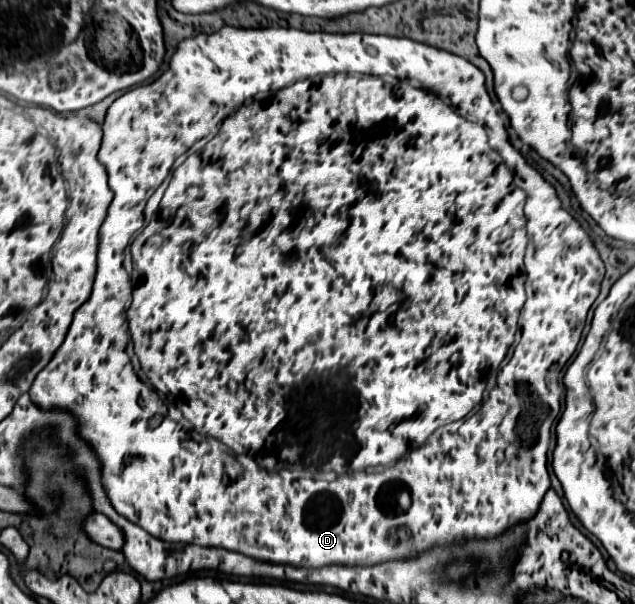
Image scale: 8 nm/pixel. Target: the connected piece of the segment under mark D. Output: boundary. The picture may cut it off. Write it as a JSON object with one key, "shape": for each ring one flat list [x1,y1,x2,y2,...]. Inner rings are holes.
{"shape":[[222,27,222,29,220,29,220,31,216,31,216,33,210,33,210,35,204,35,204,33,200,33,200,35,196,35,196,37,190,37,190,39,184,39,184,41,180,41,180,43,178,43,178,45,176,45,176,51,174,51,174,55,172,55,172,57,170,57,170,65,168,65,168,69,166,69,166,71,164,71,164,73,162,73,162,75,160,75,160,77,158,77,158,79,156,79,156,81,154,81,154,83,150,83,150,85,140,85,140,87,134,87,134,89,130,89,130,91,126,91,126,93,124,93,124,95,120,95,120,97,118,97,118,99,116,99,116,101,114,101,114,103,112,103,112,105,110,105,110,107,108,107,108,111,106,111,106,117,104,117,104,123,102,123,102,131,104,131,104,137,102,137,102,147,100,147,100,153,98,153,98,159,100,159,100,163,102,163,102,165,104,165,104,167,106,167,106,171,108,171,108,185,110,185,110,189,112,189,112,193,114,193,114,199,112,199,112,203,110,203,110,207,108,207,108,215,106,215,106,219,104,219,104,223,102,223,102,229,100,229,100,249,98,249,98,273,96,273,96,281,94,281,94,289,92,289,92,295,90,295,90,299,88,299,88,301,86,301,86,303,84,303,84,305,82,305,82,307,78,307,78,309,76,309,76,313,74,313,74,321,72,321,72,325,70,325,70,331,68,331,68,335,66,335,66,339,64,339,64,345,62,345,62,347,58,347,58,351,56,351,56,353,54,353,54,357,52,357,52,359,50,359,50,363,48,363,48,365,46,365,46,367,44,367,44,369,42,369,42,371,40,371,40,373,38,373,38,375,36,375,36,379,34,379,34,385,32,385,32,387,30,387,30,397,32,397,32,401,34,401,34,403,36,403,36,405,38,405,38,407,40,407,40,409,52,409,52,407,60,407,60,409,70,409,70,411,72,411,72,413,74,413,74,415,76,415,76,417,78,417,78,421,80,421,80,435,82,435,82,437,84,437,84,439,86,439,86,441,90,441,90,443,92,443,92,447,94,447,94,449,96,449,96,453,98,453,98,459,100,459,100,461,102,461,102,465,104,465,104,487,106,487,106,491,108,491,108,495,110,495,110,501,112,501,112,505,114,505,114,509,116,509,116,511,118,511,118,513,120,513,120,515,124,515,124,517,126,517,126,519,130,519,130,521,134,521,134,523,136,523,136,525,140,525,140,527,142,527,142,529,146,529,146,531,148,531,148,533,150,533,150,535,154,535,154,537,158,537,158,539,164,539,164,541,182,541,182,543,194,543,194,545,214,545,214,547,224,547,224,549,234,549,234,551,236,551,236,553,242,553,242,555,248,555,248,557,254,557,254,559,260,559,260,561,270,561,270,563,290,563,290,565,296,565,296,567,314,567,314,569,316,569,316,567,324,567,324,565,330,565,330,563,340,563,340,565,376,565,376,563,382,563,382,561,388,561,388,559,398,559,398,557,412,557,412,555,416,555,416,553,420,553,420,551,424,551,424,549,428,549,428,547,432,547,432,545,434,545,434,543,440,543,440,545,446,545,446,543,452,543,452,541,464,541,464,539,470,539,470,537,494,537,494,535,498,535,498,533,502,533,502,531,504,531,504,529,508,529,508,527,510,527,510,525,514,525,514,523,518,523,518,521,524,521,524,519,530,519,530,517,532,517,532,515,534,515,534,513,536,513,536,511,538,511,538,505,540,505,540,503,542,503,542,497,544,497,544,493,546,493,546,491,548,491,548,489,550,489,550,477,548,477,548,467,546,467,546,451,548,451,548,443,550,443,550,427,552,427,552,423,554,423,554,419,556,419,556,417,558,417,558,413,560,413,560,387,558,387,558,377,560,377,560,371,562,371,562,369,552,369,552,365,558,365,558,367,564,367,564,365,566,365,566,361,568,361,568,359,570,359,570,357,572,357,572,353,574,353,574,351,576,351,576,345,578,345,578,341,580,341,580,337,582,337,582,331,584,331,584,323,586,323,586,315,588,315,588,309,590,309,590,307,592,307,592,303,594,303,594,301,596,301,596,297,598,297,598,293,600,293,600,283,602,283,602,279,604,279,604,276,605,276,605,272,606,272,606,270,605,270,605,266,604,266,604,263,602,263,602,259,600,259,600,255,598,255,598,251,596,251,596,247,594,247,594,243,592,243,592,239,590,239,590,237,588,237,588,233,586,233,586,231,584,231,584,229,582,229,582,227,580,227,580,223,578,223,578,221,574,221,574,219,572,219,572,217,568,217,568,221,566,221,566,211,564,211,564,209,562,209,562,203,560,203,560,199,558,199,558,195,556,195,556,189,554,189,554,187,552,187,552,185,550,185,550,183,548,183,548,181,546,181,546,179,544,179,544,177,542,177,542,175,540,175,540,172,539,172,539,171,537,171,537,170,536,170,536,169,535,169,535,168,534,168,534,167,532,167,532,166,531,166,531,165,530,165,530,164,529,164,529,163,528,163,528,162,527,162,527,161,526,161,526,159,525,159,525,158,524,158,524,156,523,156,523,155,522,155,522,154,521,154,521,153,520,153,520,152,519,152,519,151,518,151,518,150,517,150,517,149,515,149,515,148,514,148,514,146,513,146,513,145,512,145,512,144,511,144,511,142,510,142,510,139,509,139,509,137,508,137,508,133,507,133,507,131,506,131,506,127,504,127,504,123,503,123,503,121,502,121,502,118,501,118,501,116,500,116,500,114,499,114,499,112,498,112,498,111,496,111,496,110,497,110,497,109,496,109,496,107,495,107,495,105,494,105,494,104,493,104,493,102,492,102,492,100,491,100,491,98,490,98,490,97,488,97,488,91,486,91,486,85,484,85,484,73,482,73,482,71,480,71,480,69,478,69,478,67,476,67,476,65,472,65,472,63,470,63,470,61,466,61,466,59,462,59,462,57,458,57,458,55,454,55,454,53,448,53,448,51,442,51,442,49,436,49,436,47,432,47,432,45,424,45,424,43,418,43,418,41,410,41,410,39,406,39,406,37,388,37,388,35,366,35,366,33,346,33,346,35,340,35,340,33,308,33,308,31,300,31,300,29,292,29,292,27,264,27,264,29,236,29,236,27],[204,137,212,137,212,139,210,139,210,141,208,141,208,143,206,143,206,145,204,145,204,147,202,147,202,149,200,149,200,151,194,151,194,153,190,153,190,155,188,155,188,159,186,159,186,161,184,161,184,163,182,163,182,171,180,171,180,175,178,175,178,167,176,167,176,171,174,171,174,173,172,173,172,181,170,181,170,185,168,185,168,189,166,189,166,193,164,193,164,197,162,197,162,201,160,201,160,209,158,209,158,213,156,213,156,217,154,217,154,219,152,219,152,221,150,221,150,225,148,225,148,227,146,227,146,229,144,229,144,231,142,231,142,233,140,233,140,235,138,235,138,237,136,237,136,239,134,239,134,243,132,243,132,245,130,245,130,251,132,251,132,263,134,263,134,267,132,267,132,281,134,281,134,289,132,289,132,305,130,305,130,307,129,307,129,309,128,309,128,310,127,310,127,311,126,311,126,303,128,303,128,299,130,299,130,277,128,277,128,273,126,273,126,269,124,269,124,265,122,265,122,261,124,261,124,249,126,249,126,247,128,247,128,243,130,243,130,237,132,237,132,235,134,235,134,231,136,231,136,229,140,229,140,225,142,225,142,223,144,223,144,205,146,205,146,201,148,201,148,199,150,199,150,195,152,195,152,193,154,193,154,191,156,191,156,187,158,187,158,185,160,185,160,183,162,183,162,181,164,181,164,179,166,179,166,175,168,175,168,171,170,171,170,167,172,167,172,163,174,163,174,161,176,161,176,157,178,157,178,155,182,155,182,153,186,153,186,151,188,151,188,149,190,149,190,147,192,147,192,145,194,145,194,143,196,143,196,141,198,141,198,139,204,139],[511,159,514,159,514,163,516,163,516,164,515,164,515,165,514,165,514,167,513,167,513,169,512,169,512,170,511,170,511,172,512,172,512,173,510,173,510,167,509,167,509,169,508,169,508,167,506,167,506,164,508,164,508,163,507,163,507,161,510,161,510,160,511,160],[518,325,520,325,520,331,522,331,522,333,520,333,520,343,518,343,518,345,516,345,516,349,514,349,514,353,512,353,512,359,510,359,510,363,508,363,508,365,504,365,504,367,502,367,502,369,500,369,500,373,498,373,498,381,496,381,496,387,494,387,494,389,492,389,492,391,490,391,490,393,488,393,488,399,486,399,486,401,482,401,482,395,484,395,484,387,486,387,486,375,488,375,488,373,490,373,490,371,492,371,492,373,494,373,494,369,498,369,498,367,500,367,500,363,502,363,502,359,504,359,504,357,506,357,506,351,508,351,508,347,510,347,510,345,512,345,512,341,514,341,514,333,516,333,516,329,518,329],[130,337,131,337,131,341,132,341,132,342,133,342,133,344,134,344,134,349,136,349,136,355,138,355,138,359,140,359,140,365,142,365,142,369,144,369,144,371,146,371,146,375,148,375,148,379,150,379,150,383,152,383,152,385,154,385,154,387,152,387,152,385,150,385,150,383,144,383,144,381,140,381,140,379,138,379,138,375,136,375,136,373,134,373,134,367,132,367,132,361,130,361,130,357,128,357,128,353,126,353,126,347,128,347,128,339,130,339],[156,389,158,389,158,393,162,393,162,397,166,397,166,401,168,401,168,403,172,403,172,405,176,405,176,407,180,407,180,411,182,411,182,413,184,413,184,417,186,417,186,419,188,419,188,421,190,421,190,423,192,423,192,425,194,425,194,429,196,429,196,431,198,431,198,433,192,433,192,431,186,431,186,429,182,429,182,427,180,427,180,425,178,425,178,423,176,423,176,421,172,421,172,419,170,419,170,417,168,417,168,405,166,405,166,403,164,403,164,401,162,401,162,399,160,399,160,397,158,397,158,393,156,393],[294,415,298,415,298,417,312,417,312,419,314,419,314,421,318,421,318,423,320,423,320,425,318,425,318,437,316,437,316,429,314,429,314,431,310,431,310,435,308,435,308,433,302,433,302,431,298,431,298,429,292,429,292,427,290,427,290,425,292,425,292,417,294,417],[304,441,320,441,320,443,324,443,324,449,334,449,334,451,340,451,340,453,344,453,344,455,346,455,346,459,348,459,348,463,350,463,350,465,352,465,352,463,366,463,366,467,370,467,370,469,368,469,368,471,364,471,364,469,360,469,360,471,352,471,352,469,350,469,350,471,348,471,348,473,344,473,344,475,338,475,338,477,336,477,336,479,334,479,334,481,318,481,318,479,292,479,292,481,284,481,284,479,282,479,282,477,280,477,280,469,290,469,290,467,292,467,292,465,294,465,294,463,298,463,298,461,300,461,300,459,296,459,296,455,298,455,298,453,302,453,302,443,304,443],[236,453,246,453,246,455,250,455,250,457,252,457,252,459,256,459,256,463,258,463,258,467,260,467,260,469,258,469,258,473,246,473,246,459,244,459,244,457,246,457,246,455,240,455,240,457,238,457,238,455,236,455],[376,465,384,465,384,467,386,467,386,465,388,465,388,467,386,467,386,469,384,469,384,471,382,471,382,473,380,473,380,471,374,471,374,467,376,467],[400,487,402,487,402,489,408,489,408,493,410,493,410,499,412,499,412,503,410,503,410,507,408,507,408,509,402,509,402,507,400,507]]}

